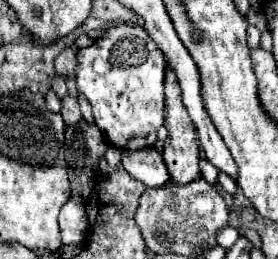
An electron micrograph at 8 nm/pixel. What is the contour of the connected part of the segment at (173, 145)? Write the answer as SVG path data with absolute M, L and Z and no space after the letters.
M168 68L168 74L166 74L166 128L168 128L168 144L170 148L164 148L162 150L162 158L164 158L164 164L168 168L168 174L170 174L170 184L178 184L178 186L184 186L192 180L196 180L200 176L200 168L198 168L198 160L200 160L200 146L198 146L198 140L196 140L196 130L194 130L194 124L182 104L182 98L180 98L180 86L176 82L176 76L172 74L172 70Z

